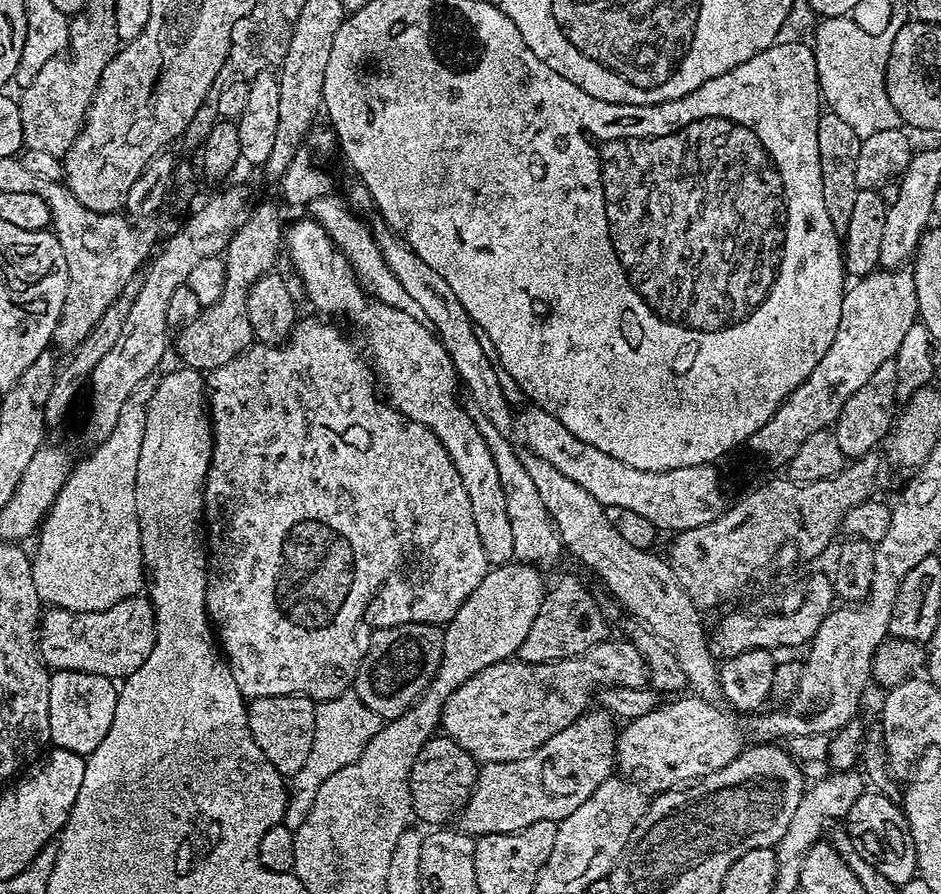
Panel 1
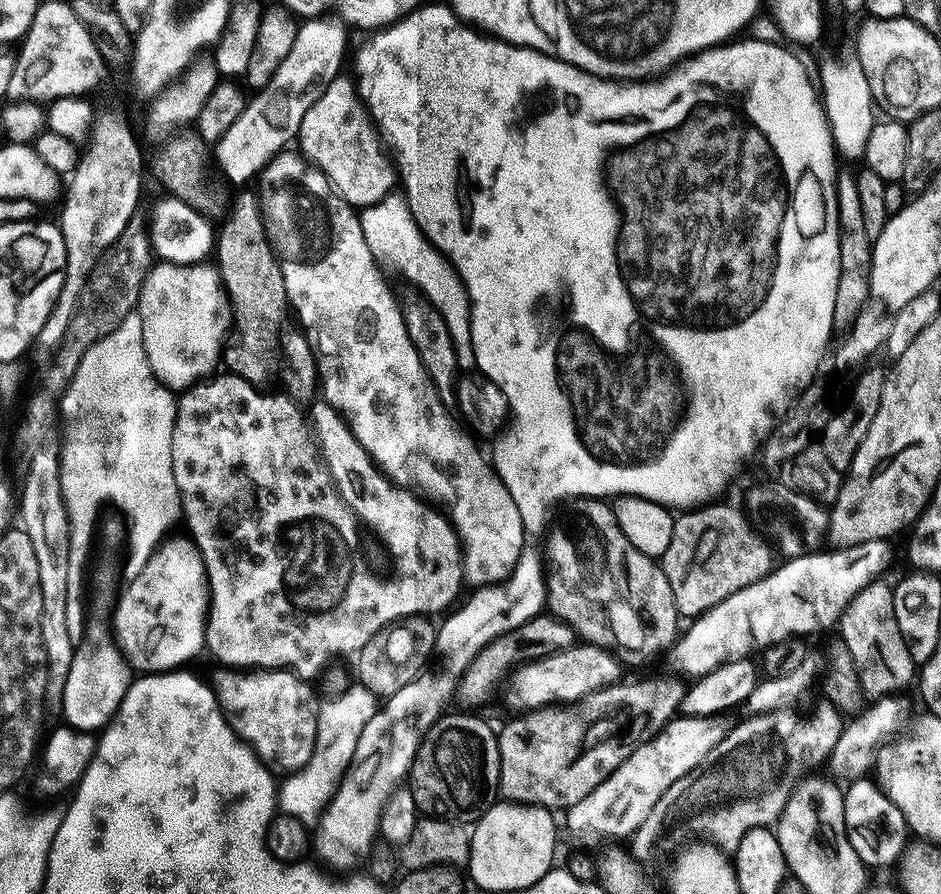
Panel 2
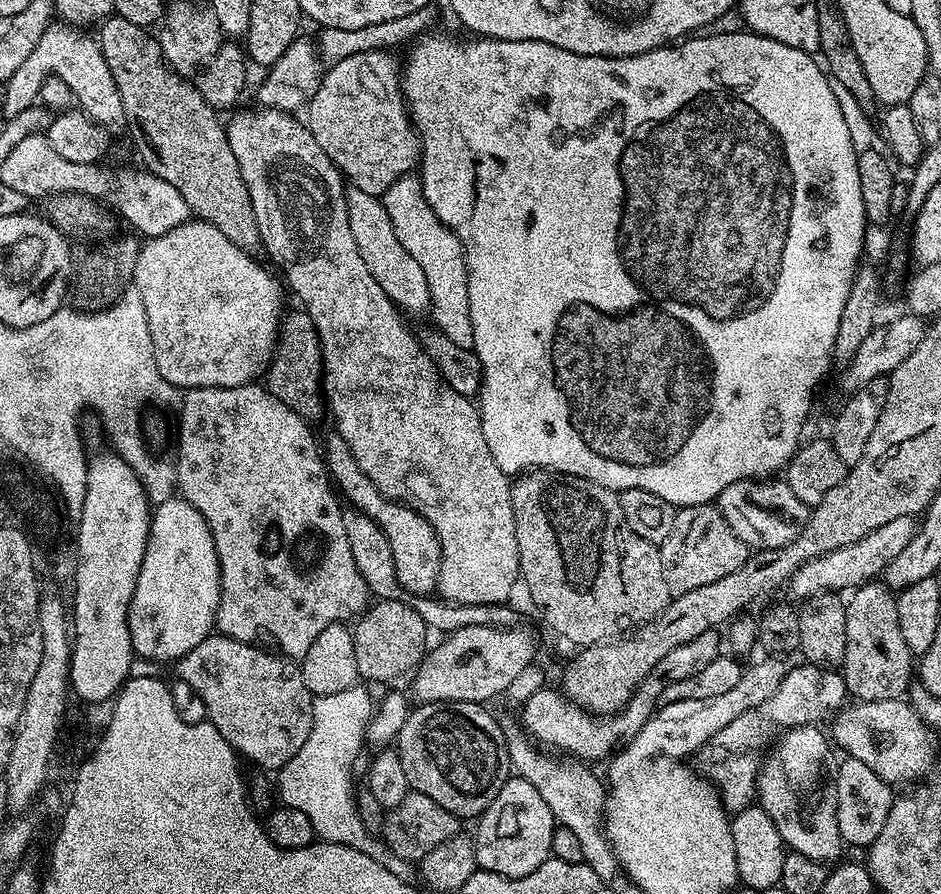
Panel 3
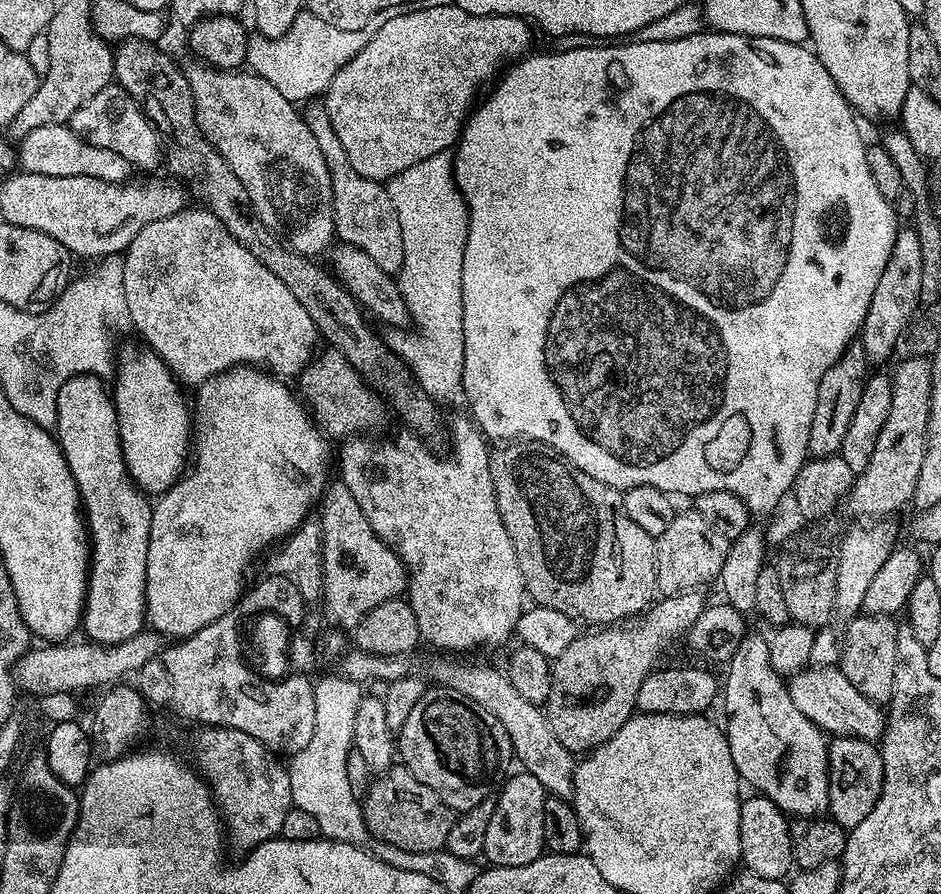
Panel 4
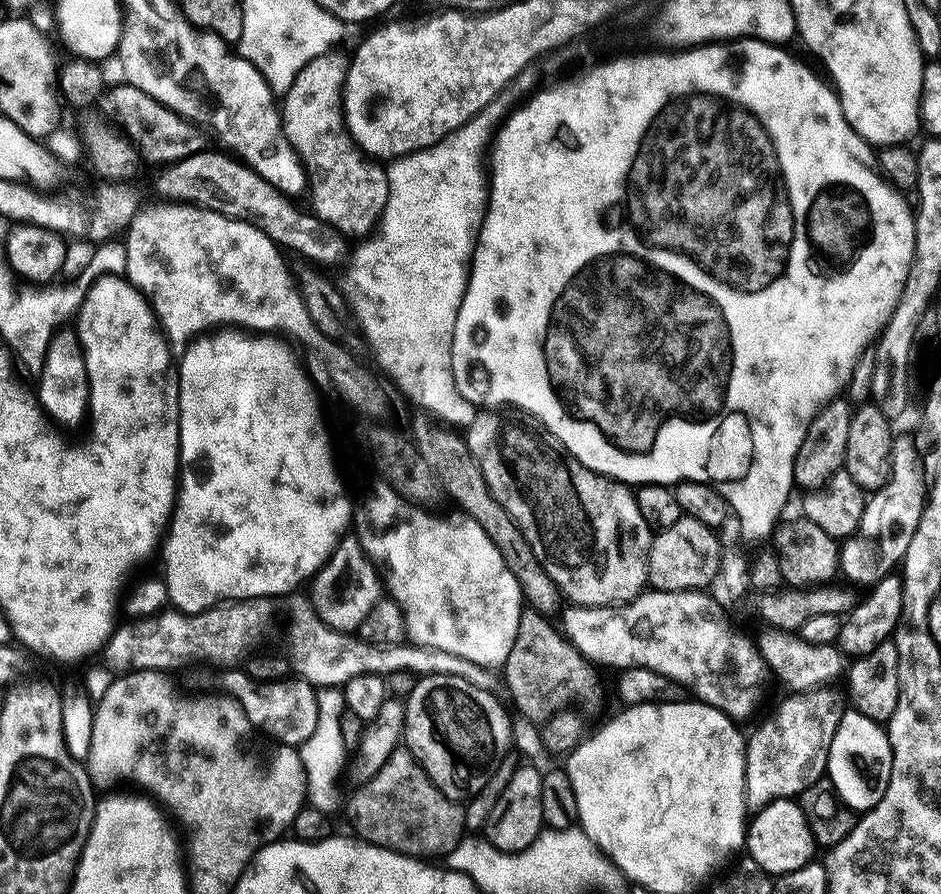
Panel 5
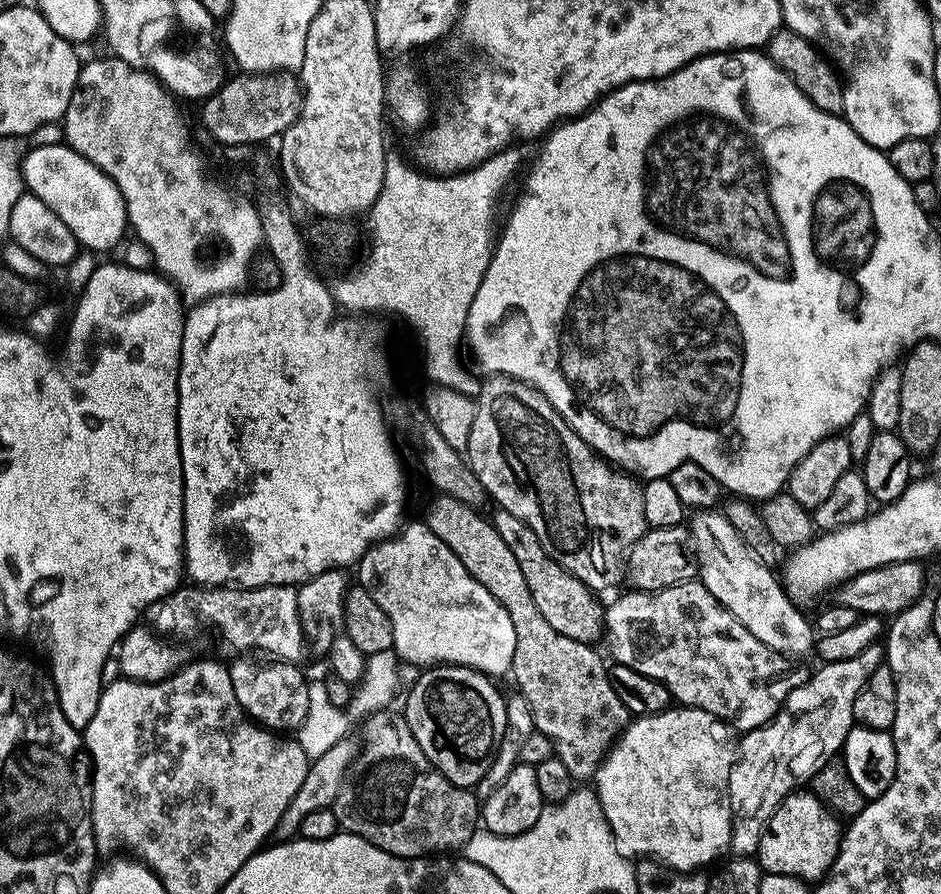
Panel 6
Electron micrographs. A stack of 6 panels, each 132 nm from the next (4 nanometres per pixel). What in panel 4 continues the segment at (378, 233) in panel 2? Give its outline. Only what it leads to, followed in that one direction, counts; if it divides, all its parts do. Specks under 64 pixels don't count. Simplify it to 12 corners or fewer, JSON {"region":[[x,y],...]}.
{"region":[[434,154],[386,187],[411,323],[391,351],[433,400],[465,403],[464,195]]}

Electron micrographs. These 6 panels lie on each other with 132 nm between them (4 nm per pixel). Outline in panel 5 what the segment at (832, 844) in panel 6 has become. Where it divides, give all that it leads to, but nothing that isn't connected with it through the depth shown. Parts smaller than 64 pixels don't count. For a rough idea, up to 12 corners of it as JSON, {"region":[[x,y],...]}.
{"region":[[795,799],[746,824],[746,852],[775,878],[813,863],[818,845]]}

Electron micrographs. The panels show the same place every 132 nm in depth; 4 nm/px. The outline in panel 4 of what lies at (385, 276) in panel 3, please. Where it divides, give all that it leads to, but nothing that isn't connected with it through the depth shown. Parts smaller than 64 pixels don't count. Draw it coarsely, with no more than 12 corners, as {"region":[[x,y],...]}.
{"region":[[323,103],[302,115],[330,170],[336,236],[382,270],[404,264],[402,226],[362,178]]}

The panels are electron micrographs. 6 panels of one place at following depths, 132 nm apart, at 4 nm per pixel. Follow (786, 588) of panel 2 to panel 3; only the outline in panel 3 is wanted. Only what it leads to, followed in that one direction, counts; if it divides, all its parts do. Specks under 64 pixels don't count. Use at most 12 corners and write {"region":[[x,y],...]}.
{"region":[[894,518],[803,564],[799,598],[855,590],[906,550],[917,521]]}

